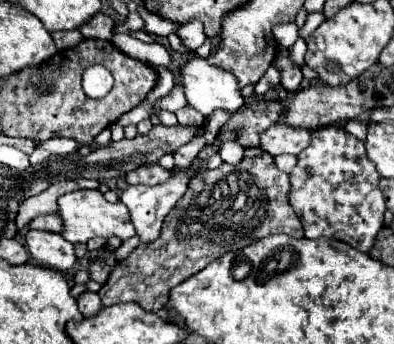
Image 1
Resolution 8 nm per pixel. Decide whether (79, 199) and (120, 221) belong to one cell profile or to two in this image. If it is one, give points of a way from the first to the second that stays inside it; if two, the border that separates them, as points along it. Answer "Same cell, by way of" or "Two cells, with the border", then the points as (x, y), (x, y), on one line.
Same cell, by way of (116, 222)

